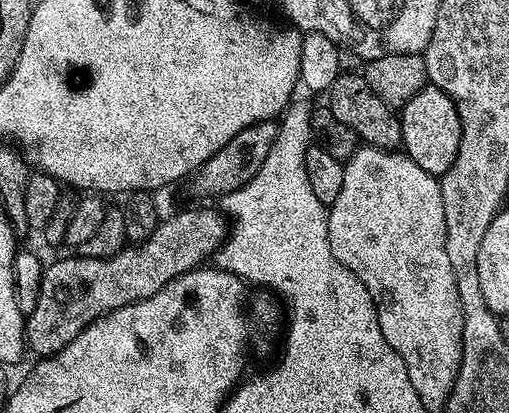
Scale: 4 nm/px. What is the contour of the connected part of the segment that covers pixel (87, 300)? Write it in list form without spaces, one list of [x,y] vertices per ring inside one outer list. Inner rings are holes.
[[[186,208],[183,212],[168,217],[167,220],[165,217],[146,241],[131,243],[108,258],[88,258],[71,254],[63,260],[54,260],[51,264],[49,261],[42,270],[40,298],[36,298],[36,310],[32,310],[32,314],[26,317],[27,349],[31,353],[35,352],[35,357],[38,358],[54,356],[100,317],[107,316],[112,310],[120,310],[120,306],[128,306],[132,302],[150,298],[152,294],[164,290],[164,286],[168,286],[168,282],[172,282],[177,276],[191,272],[193,268],[203,267],[209,261],[206,259],[209,256],[211,259],[222,247],[227,235],[228,224],[221,211],[213,212],[210,208]]]

